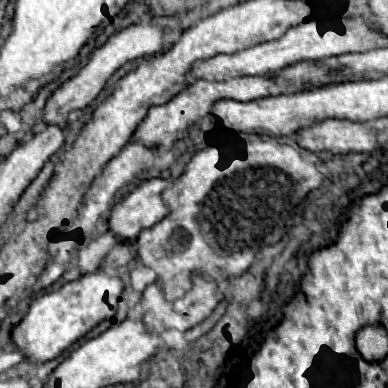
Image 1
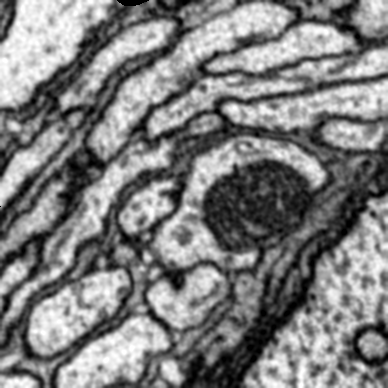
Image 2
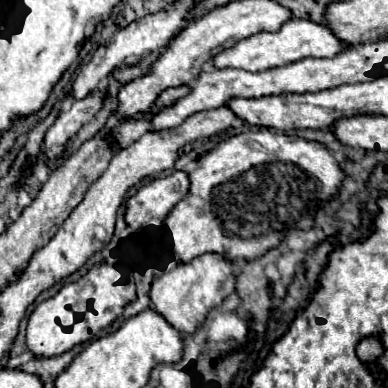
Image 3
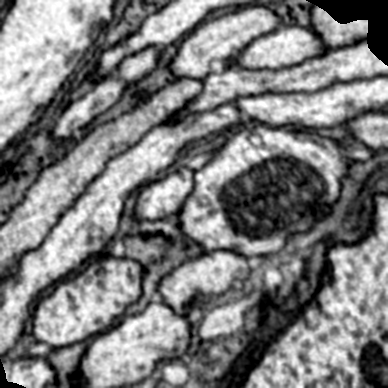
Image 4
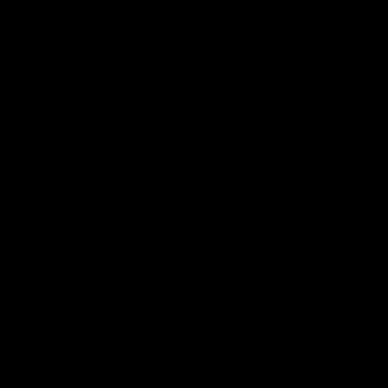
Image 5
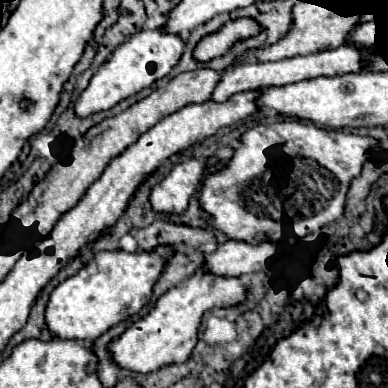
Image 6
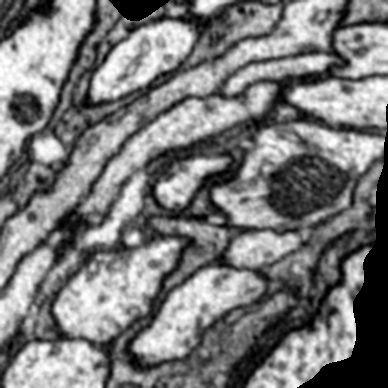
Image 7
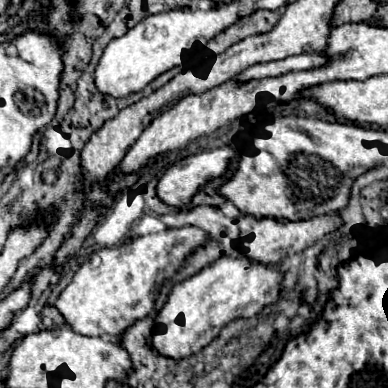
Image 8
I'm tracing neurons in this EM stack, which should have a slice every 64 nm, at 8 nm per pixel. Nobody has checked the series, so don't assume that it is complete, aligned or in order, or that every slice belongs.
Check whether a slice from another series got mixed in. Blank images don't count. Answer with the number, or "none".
none

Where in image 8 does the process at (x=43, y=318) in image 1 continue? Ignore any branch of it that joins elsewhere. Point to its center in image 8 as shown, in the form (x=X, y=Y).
(x=111, y=287)

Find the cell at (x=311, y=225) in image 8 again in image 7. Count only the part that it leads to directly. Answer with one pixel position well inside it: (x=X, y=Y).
(x=251, y=249)

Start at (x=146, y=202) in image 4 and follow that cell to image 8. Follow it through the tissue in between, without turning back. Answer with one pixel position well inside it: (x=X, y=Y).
(x=179, y=184)

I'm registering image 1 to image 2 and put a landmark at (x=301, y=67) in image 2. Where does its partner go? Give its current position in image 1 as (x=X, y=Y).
(x=301, y=67)

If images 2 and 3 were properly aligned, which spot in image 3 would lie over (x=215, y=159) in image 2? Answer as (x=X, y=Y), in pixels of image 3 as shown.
(x=216, y=159)

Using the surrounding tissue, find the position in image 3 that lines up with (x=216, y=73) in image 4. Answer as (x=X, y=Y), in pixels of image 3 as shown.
(x=213, y=71)

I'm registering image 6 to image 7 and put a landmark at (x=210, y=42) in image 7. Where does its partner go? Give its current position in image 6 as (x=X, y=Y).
(x=209, y=46)

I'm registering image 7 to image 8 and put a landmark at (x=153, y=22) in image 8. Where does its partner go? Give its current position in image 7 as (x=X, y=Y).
(x=152, y=27)

